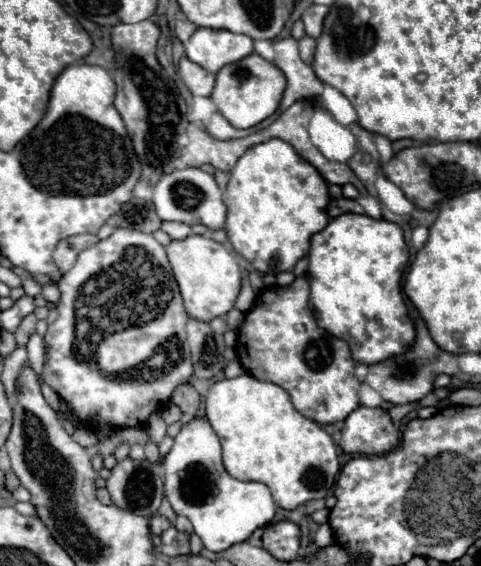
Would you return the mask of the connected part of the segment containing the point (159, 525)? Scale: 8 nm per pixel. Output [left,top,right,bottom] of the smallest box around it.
[150,514,172,534]

